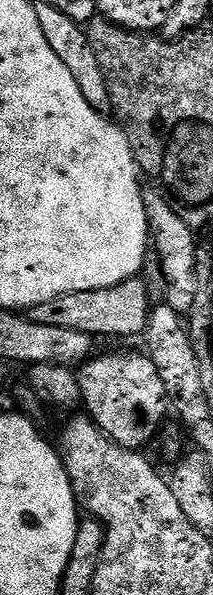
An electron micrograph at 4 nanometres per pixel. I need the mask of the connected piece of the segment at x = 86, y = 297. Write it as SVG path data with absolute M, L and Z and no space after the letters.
M136 276L116 286L90 290L89 292L69 292L45 304L32 306L29 317L37 324L53 324L53 328L73 328L92 336L105 334L111 338L131 338L134 334L142 335L151 320L153 301L142 277Z

